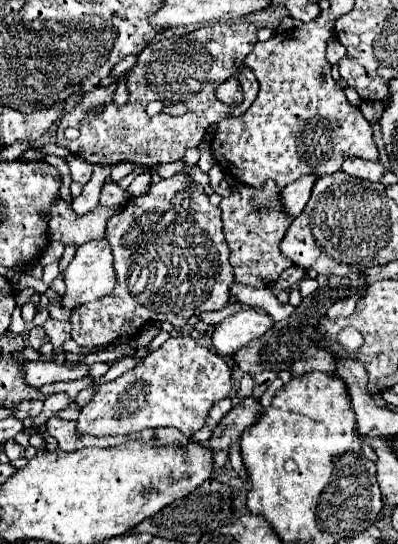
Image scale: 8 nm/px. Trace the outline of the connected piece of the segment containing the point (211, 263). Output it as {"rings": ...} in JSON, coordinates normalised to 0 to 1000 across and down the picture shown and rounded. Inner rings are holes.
{"rings":[[[445,320],[425,331],[405,331],[394,338],[379,338],[364,357],[324,364],[319,375],[274,401],[269,441],[284,460],[294,526],[264,548],[183,570],[173,585],[183,603],[178,621],[198,636],[264,636],[304,614],[339,618],[339,610],[379,592],[430,592],[435,599],[465,599],[480,581],[520,570],[560,570],[575,559],[585,496],[575,485],[575,456],[560,434],[555,386],[530,379],[525,360],[510,353],[510,346],[470,324]]]}

